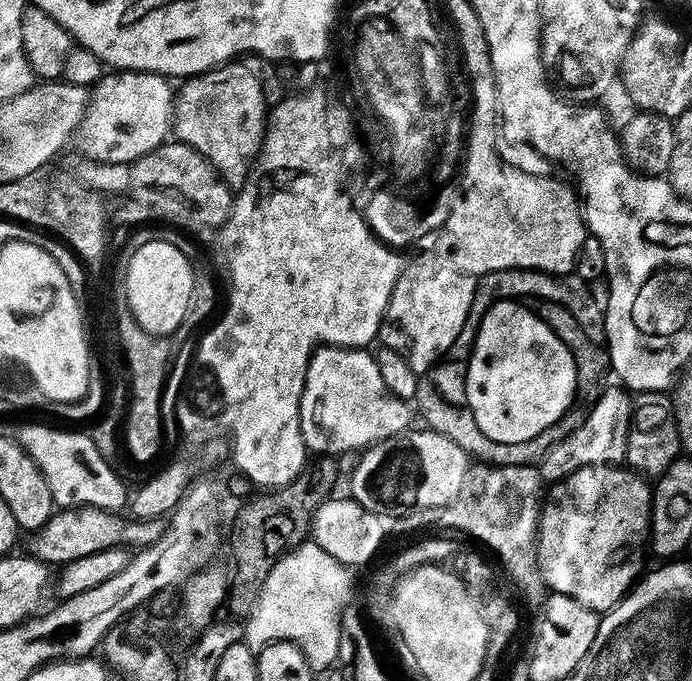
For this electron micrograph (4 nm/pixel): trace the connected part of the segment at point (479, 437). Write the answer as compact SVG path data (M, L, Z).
M422 386L416 392L415 407L424 415L423 422L429 429L437 432L445 438L450 438L454 446L458 446L477 465L488 465L490 467L530 467L539 465L540 461L548 455L550 447L547 439L532 440L529 444L511 444L510 442L494 442L494 438L486 438L474 422L474 414L467 406L442 398L431 386Z

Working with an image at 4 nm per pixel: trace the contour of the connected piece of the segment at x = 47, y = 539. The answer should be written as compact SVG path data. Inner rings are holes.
M96 508L65 509L55 513L45 528L31 535L31 557L49 566L67 566L90 554L104 552L108 548L119 548L133 543L134 536L128 524L120 524L123 515L103 512Z

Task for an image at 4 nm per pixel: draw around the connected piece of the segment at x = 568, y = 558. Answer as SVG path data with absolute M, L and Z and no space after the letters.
M616 466L583 468L581 472L575 472L564 483L555 485L553 492L556 493L553 494L552 501L550 499L547 501L546 507L543 509L543 519L540 521L540 535L538 537L540 569L544 571L544 581L547 582L549 589L558 595L566 595L572 599L576 599L582 606L591 608L599 614L611 612L616 605L624 600L625 596L636 587L642 576L640 571L644 568L644 548L646 552L646 545L650 540L650 512L646 507L645 501L644 504L640 501L640 496L636 493L636 484L632 479L634 479L634 476L631 471L621 470Z

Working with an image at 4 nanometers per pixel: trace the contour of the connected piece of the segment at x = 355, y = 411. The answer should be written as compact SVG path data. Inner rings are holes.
M321 348L312 357L300 403L300 425L302 438L313 457L343 458L351 452L363 454L376 444L409 431L413 427L412 412L414 416L413 405L409 401L400 400L388 389L386 382L382 382L382 372L378 370L375 355L371 351Z

